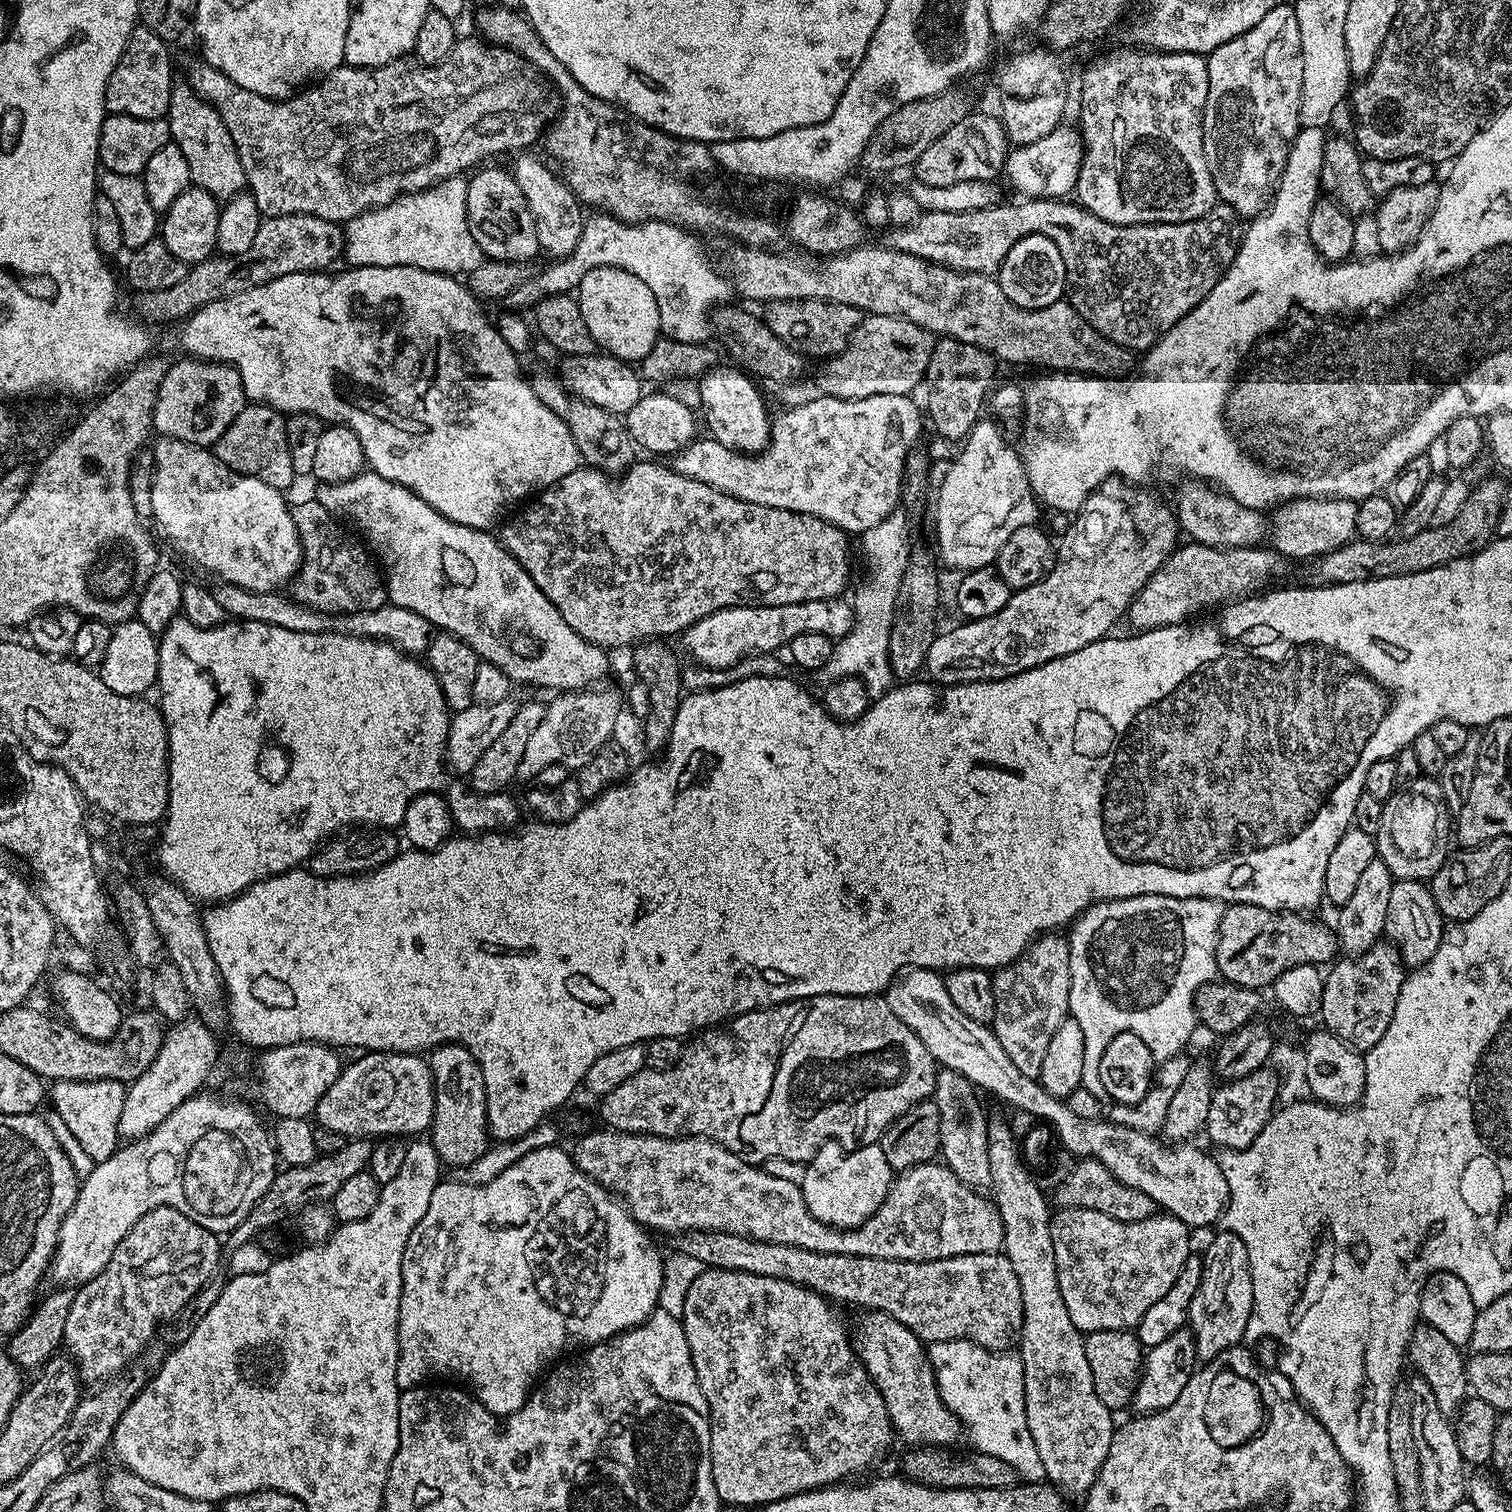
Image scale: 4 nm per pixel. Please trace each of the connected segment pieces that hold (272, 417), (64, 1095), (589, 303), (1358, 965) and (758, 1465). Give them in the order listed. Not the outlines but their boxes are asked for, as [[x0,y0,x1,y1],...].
[[214,402,294,490],[50,1080,127,1163],[578,268,661,362],[1318,942,1406,1050],[682,1270,888,1506]]

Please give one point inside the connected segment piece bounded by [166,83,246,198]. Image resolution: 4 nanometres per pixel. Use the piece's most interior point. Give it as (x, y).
(194, 124)

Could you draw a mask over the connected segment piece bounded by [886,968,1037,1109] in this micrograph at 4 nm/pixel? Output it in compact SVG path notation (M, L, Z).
M912 968L897 975L886 989L886 999L890 1010L922 1040L941 1069L964 1075L977 1089L993 1088L1013 1109L1028 1104L1028 1100L1036 1100L1037 1081L1021 1076L1013 1067L988 1024L966 1018L966 1014L950 1002L950 994L946 994L943 979L937 971Z

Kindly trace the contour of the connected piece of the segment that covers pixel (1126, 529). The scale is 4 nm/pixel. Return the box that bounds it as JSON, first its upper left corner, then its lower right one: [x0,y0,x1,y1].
[926,490,1178,686]

